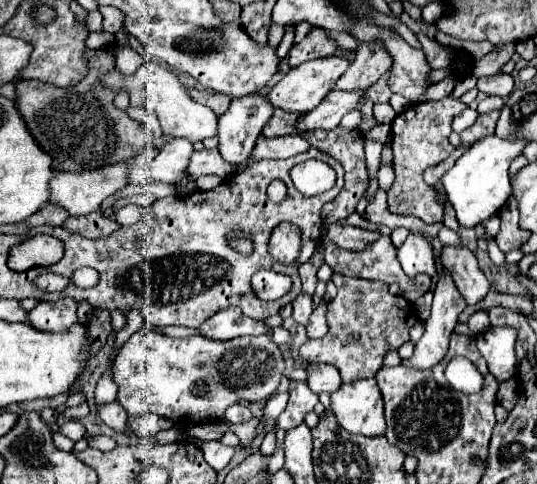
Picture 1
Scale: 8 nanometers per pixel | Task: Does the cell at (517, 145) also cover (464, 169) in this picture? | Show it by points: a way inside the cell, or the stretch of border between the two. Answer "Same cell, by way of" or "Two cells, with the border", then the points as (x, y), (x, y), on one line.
Same cell, by way of (470, 167)

